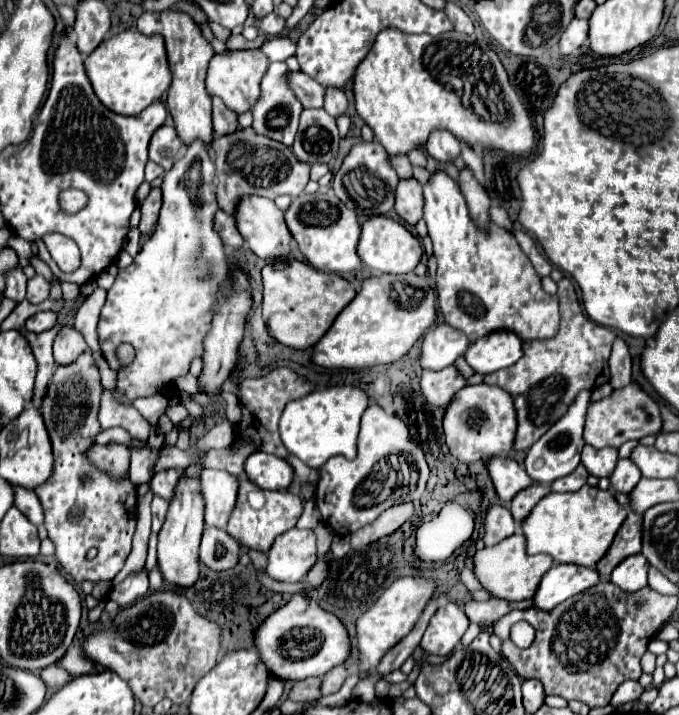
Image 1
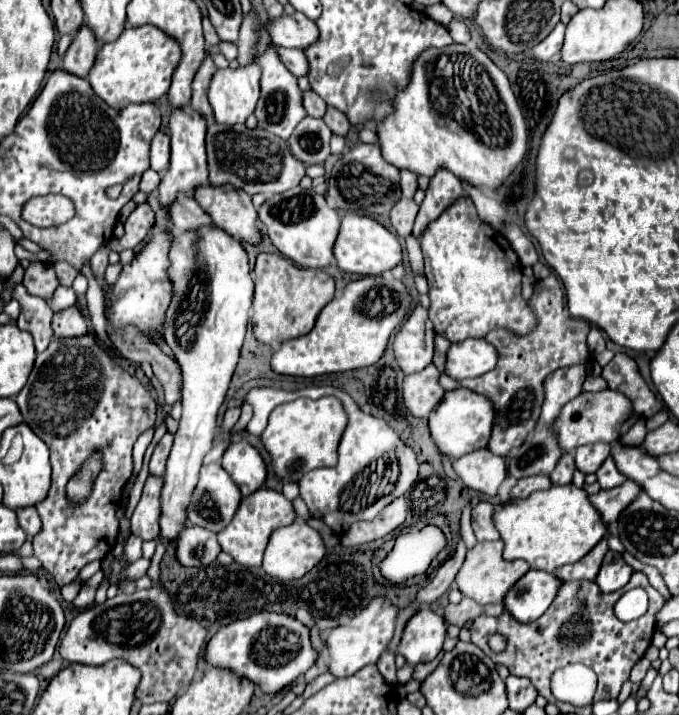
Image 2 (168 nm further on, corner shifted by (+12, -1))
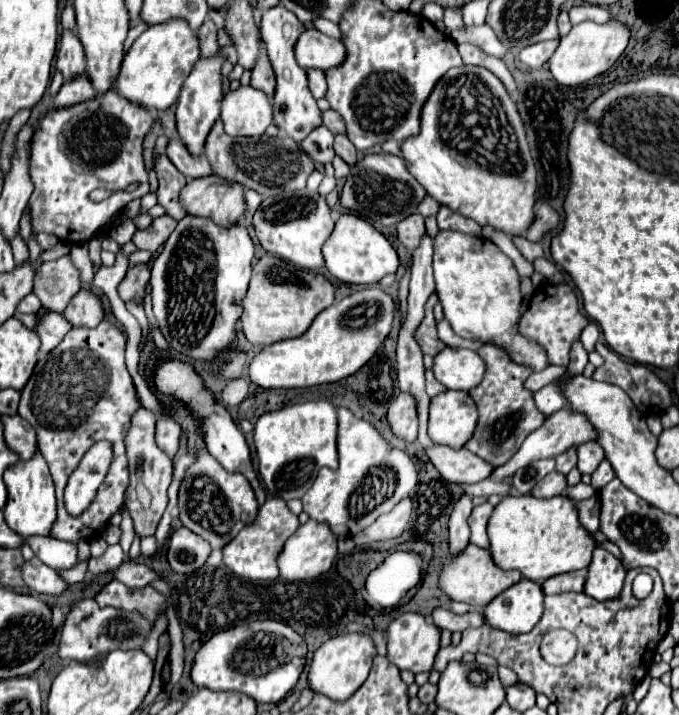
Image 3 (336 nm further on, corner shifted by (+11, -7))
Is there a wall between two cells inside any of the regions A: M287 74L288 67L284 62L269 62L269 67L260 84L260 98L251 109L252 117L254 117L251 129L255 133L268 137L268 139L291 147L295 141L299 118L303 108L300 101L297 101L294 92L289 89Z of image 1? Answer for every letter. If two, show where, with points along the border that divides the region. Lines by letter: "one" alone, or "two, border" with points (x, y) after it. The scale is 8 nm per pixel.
A: one

